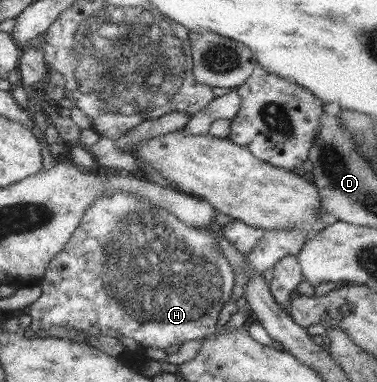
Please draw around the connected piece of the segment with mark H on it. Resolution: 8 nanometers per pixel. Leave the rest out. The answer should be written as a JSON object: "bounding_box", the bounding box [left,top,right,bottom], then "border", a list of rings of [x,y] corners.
{"bounding_box":[28,191,232,349],"border":[[[112,191],[92,199],[63,250],[48,262],[43,279],[37,282],[42,294],[28,306],[29,328],[67,326],[93,337],[131,338],[141,349],[168,348],[216,333],[216,314],[230,298],[232,280],[232,267],[210,233],[185,225],[160,205]]]}

